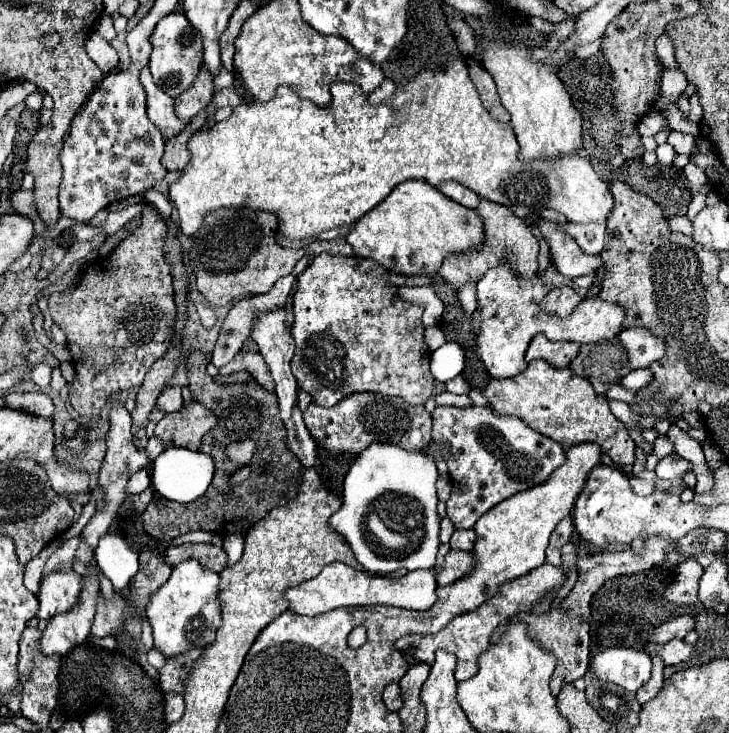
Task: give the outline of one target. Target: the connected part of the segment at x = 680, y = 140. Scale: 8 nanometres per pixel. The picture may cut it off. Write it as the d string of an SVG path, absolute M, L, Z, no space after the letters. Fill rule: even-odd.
M669 131L669 139L667 139L669 145L673 145L673 149L679 153L679 155L691 155L693 149L695 149L695 137L693 135L687 135L687 133L679 133L679 131Z

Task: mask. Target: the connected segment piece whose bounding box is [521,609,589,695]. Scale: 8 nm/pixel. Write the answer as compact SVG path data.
M551 609L547 615L531 615L521 613L521 621L527 625L527 635L535 639L543 649L551 651L555 655L555 671L551 677L551 693L559 695L561 687L567 683L577 681L583 677L587 665L589 665L589 623L575 621L569 615L563 613L563 609Z

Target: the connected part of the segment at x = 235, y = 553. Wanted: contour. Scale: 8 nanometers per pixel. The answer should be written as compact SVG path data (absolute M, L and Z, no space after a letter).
M241 535L223 537L223 549L227 553L227 565L235 565L243 553L243 537Z

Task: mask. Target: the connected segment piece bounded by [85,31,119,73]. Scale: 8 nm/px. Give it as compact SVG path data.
M97 31L89 35L89 39L87 39L87 43L85 43L85 51L87 51L89 59L91 59L103 73L109 73L109 71L117 69L119 59L117 59L115 49L113 49Z

